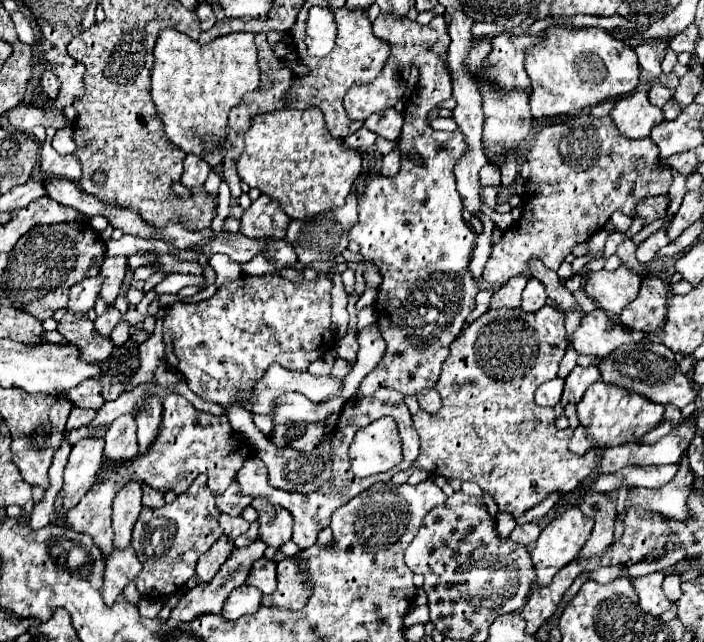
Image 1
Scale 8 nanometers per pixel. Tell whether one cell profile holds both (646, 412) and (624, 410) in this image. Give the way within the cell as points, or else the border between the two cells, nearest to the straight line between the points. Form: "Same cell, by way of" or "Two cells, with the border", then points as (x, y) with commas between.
Same cell, by way of (636, 421)

